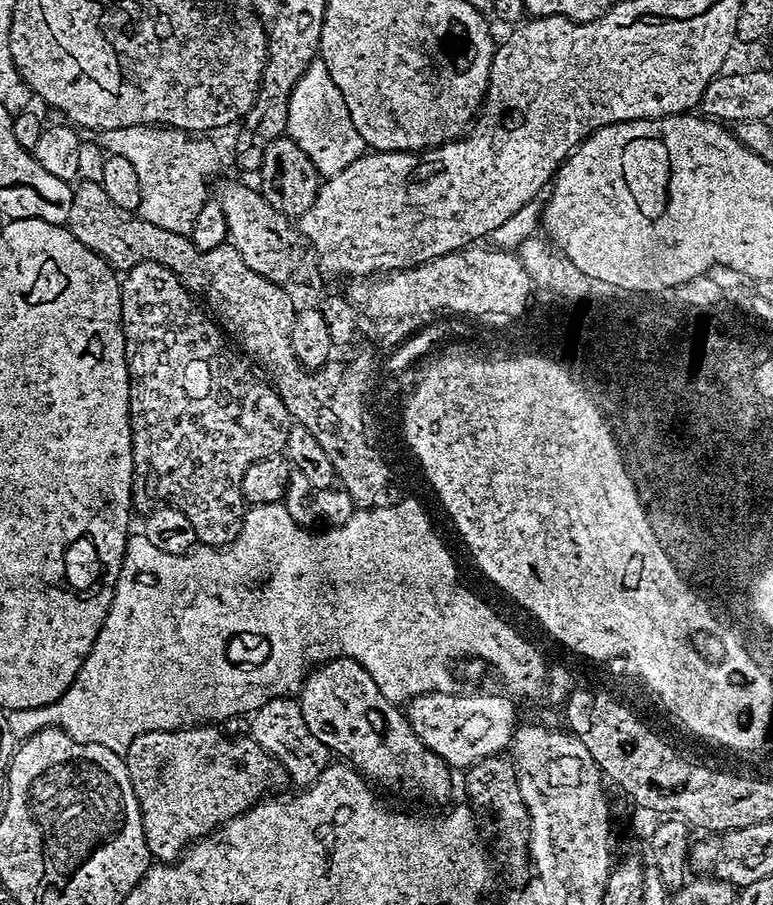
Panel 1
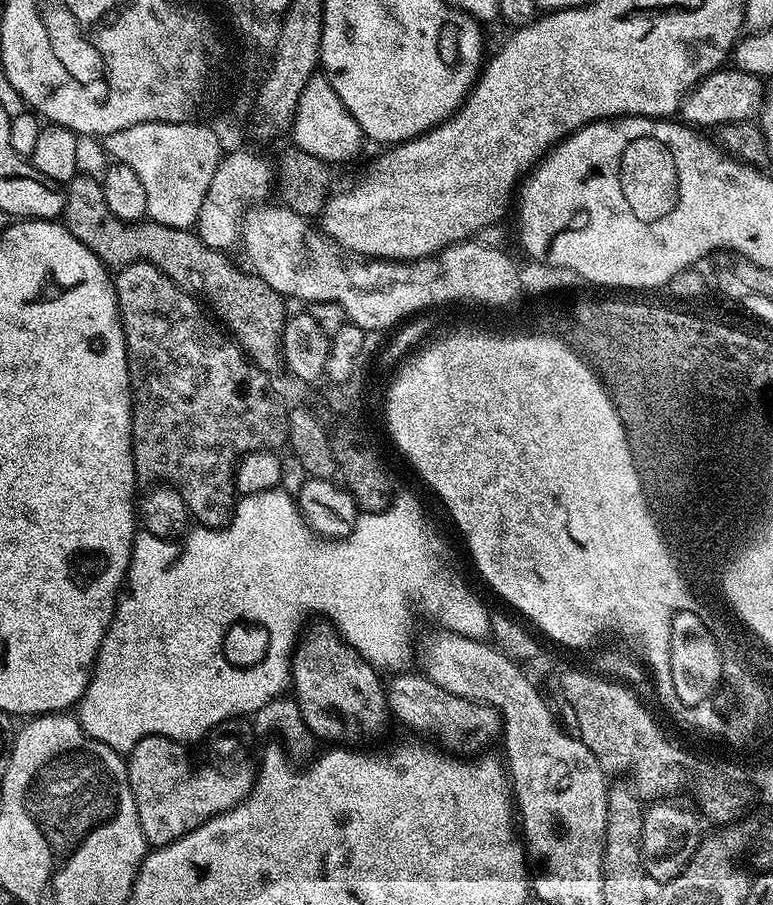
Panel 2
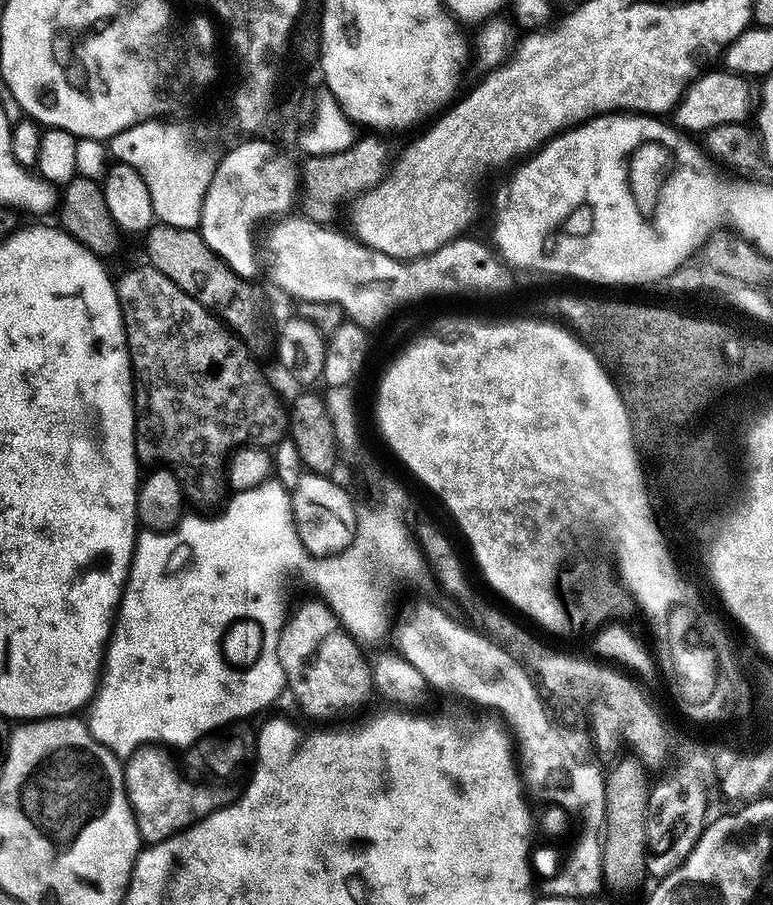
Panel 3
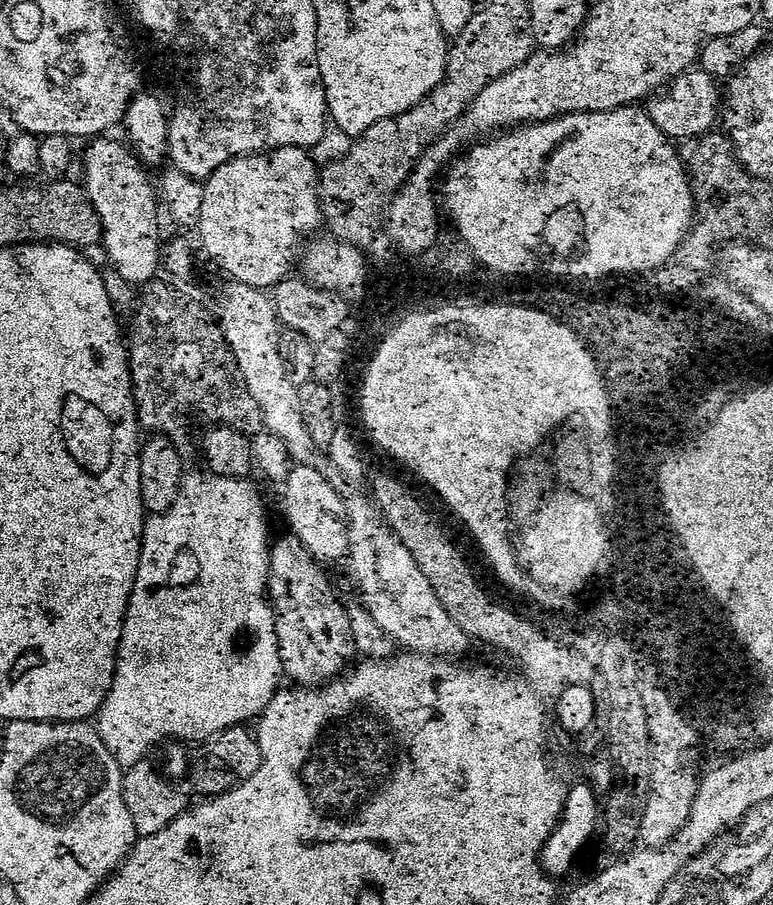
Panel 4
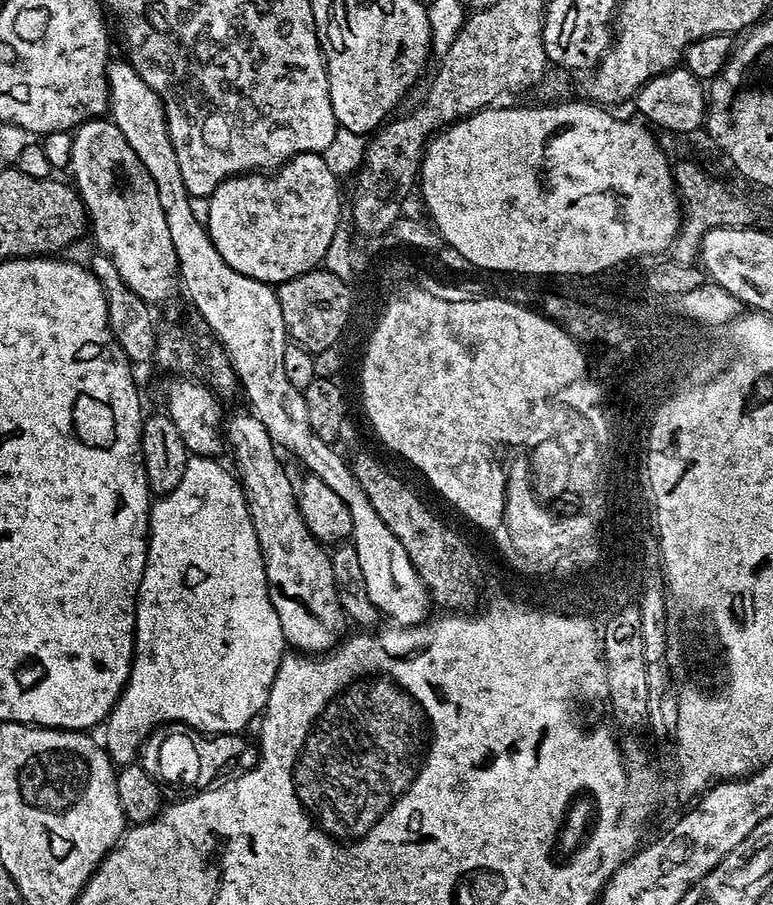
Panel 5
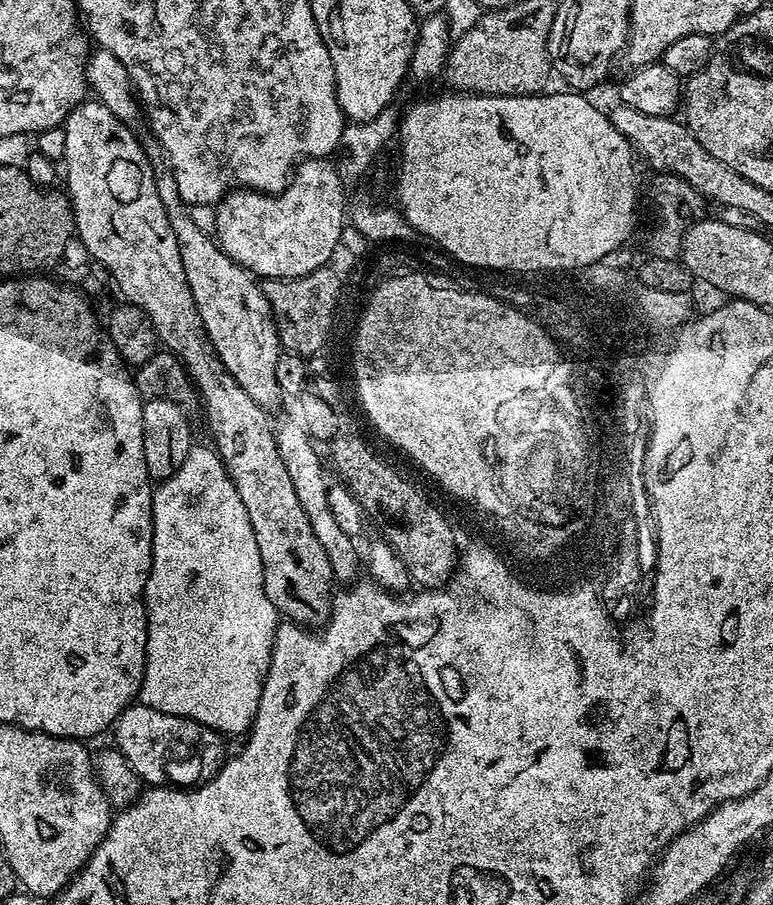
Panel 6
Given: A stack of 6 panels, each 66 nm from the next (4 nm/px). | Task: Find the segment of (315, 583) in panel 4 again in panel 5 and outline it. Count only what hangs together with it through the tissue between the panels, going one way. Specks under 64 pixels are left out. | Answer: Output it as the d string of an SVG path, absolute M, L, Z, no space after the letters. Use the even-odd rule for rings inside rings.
M248 410L230 417L226 434L233 458L240 460L238 479L248 497L248 513L252 515L252 525L260 543L260 553L264 559L264 573L268 579L268 597L278 614L285 645L302 654L327 654L346 635L346 629L344 629L346 617L339 604L338 590L335 589L336 582L334 570L331 569L329 549L310 534L296 501L297 485L294 480L292 484L283 462L280 461L281 453L277 445L272 443L266 426L262 426L258 417Z

